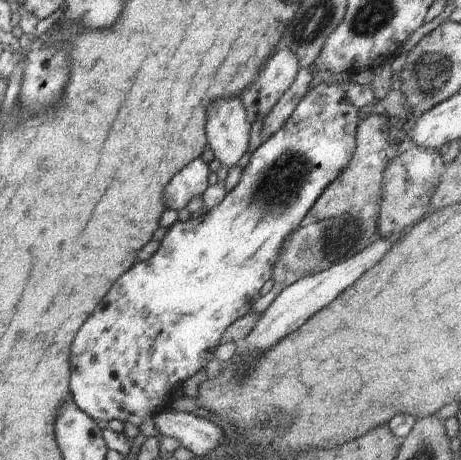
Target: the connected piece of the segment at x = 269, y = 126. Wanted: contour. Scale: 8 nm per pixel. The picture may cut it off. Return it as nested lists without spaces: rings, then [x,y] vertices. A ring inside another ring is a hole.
[[[299,68],[291,87],[288,88],[265,117],[260,132],[262,142],[267,141],[272,135],[280,131],[284,123],[292,116],[298,103],[306,96],[313,75],[308,68]]]

